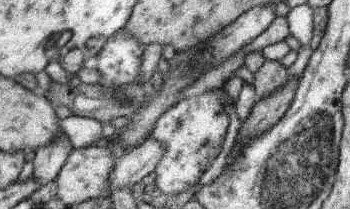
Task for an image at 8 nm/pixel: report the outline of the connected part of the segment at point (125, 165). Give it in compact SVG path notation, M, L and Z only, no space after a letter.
M153 136L147 137L135 148L125 150L123 155L117 157L116 167L109 180L112 190L131 187L154 172L163 160L165 151L165 145Z

